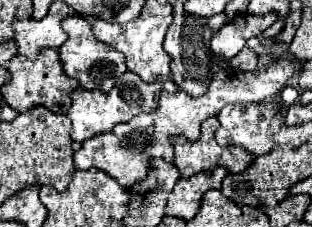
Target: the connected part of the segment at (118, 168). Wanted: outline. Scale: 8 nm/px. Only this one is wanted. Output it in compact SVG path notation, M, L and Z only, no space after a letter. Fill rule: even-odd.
M277 59L267 69L259 71L239 71L239 69L219 69L213 77L213 83L209 85L209 91L201 97L191 97L185 91L167 93L161 91L159 105L155 111L139 113L127 123L117 123L109 133L99 133L91 139L85 139L81 149L73 153L75 169L101 169L117 179L119 185L125 189L131 189L139 183L143 183L149 173L153 171L153 159L165 159L167 163L173 163L173 145L169 143L171 135L185 135L187 139L199 137L199 125L203 119L217 115L225 105L229 103L259 103L263 99L273 97L279 93L287 79L295 73L295 61L289 59Z

